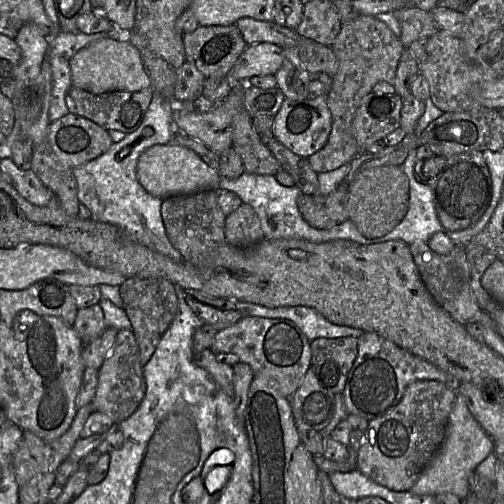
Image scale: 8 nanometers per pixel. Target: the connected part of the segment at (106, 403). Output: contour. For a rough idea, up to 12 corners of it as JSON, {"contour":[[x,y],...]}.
{"contour":[[119,330],[99,369],[95,411],[117,424],[146,393],[133,332]]}

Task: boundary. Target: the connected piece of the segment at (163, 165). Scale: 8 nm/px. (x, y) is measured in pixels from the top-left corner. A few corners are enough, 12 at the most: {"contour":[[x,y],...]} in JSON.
{"contour":[[174,142],[139,157],[141,186],[161,200],[217,190],[221,176]]}

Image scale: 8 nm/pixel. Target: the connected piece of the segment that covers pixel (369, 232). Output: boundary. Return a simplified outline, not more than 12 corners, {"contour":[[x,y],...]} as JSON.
{"contour":[[402,166],[359,173],[348,220],[369,239],[392,231],[409,209]]}

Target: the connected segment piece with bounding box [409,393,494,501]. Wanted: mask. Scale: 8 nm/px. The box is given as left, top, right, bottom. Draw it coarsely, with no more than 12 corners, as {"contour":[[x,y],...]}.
{"contour":[[457,393],[445,439],[409,491],[464,501],[494,441]]}

